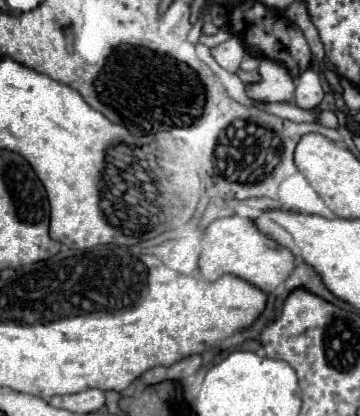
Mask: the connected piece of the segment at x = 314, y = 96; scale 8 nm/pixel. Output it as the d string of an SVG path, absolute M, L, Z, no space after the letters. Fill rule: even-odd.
M306 70L304 74L300 74L296 80L294 104L302 110L312 110L312 108L318 108L322 98L324 98L324 90L322 90L322 82L320 82L318 72Z

